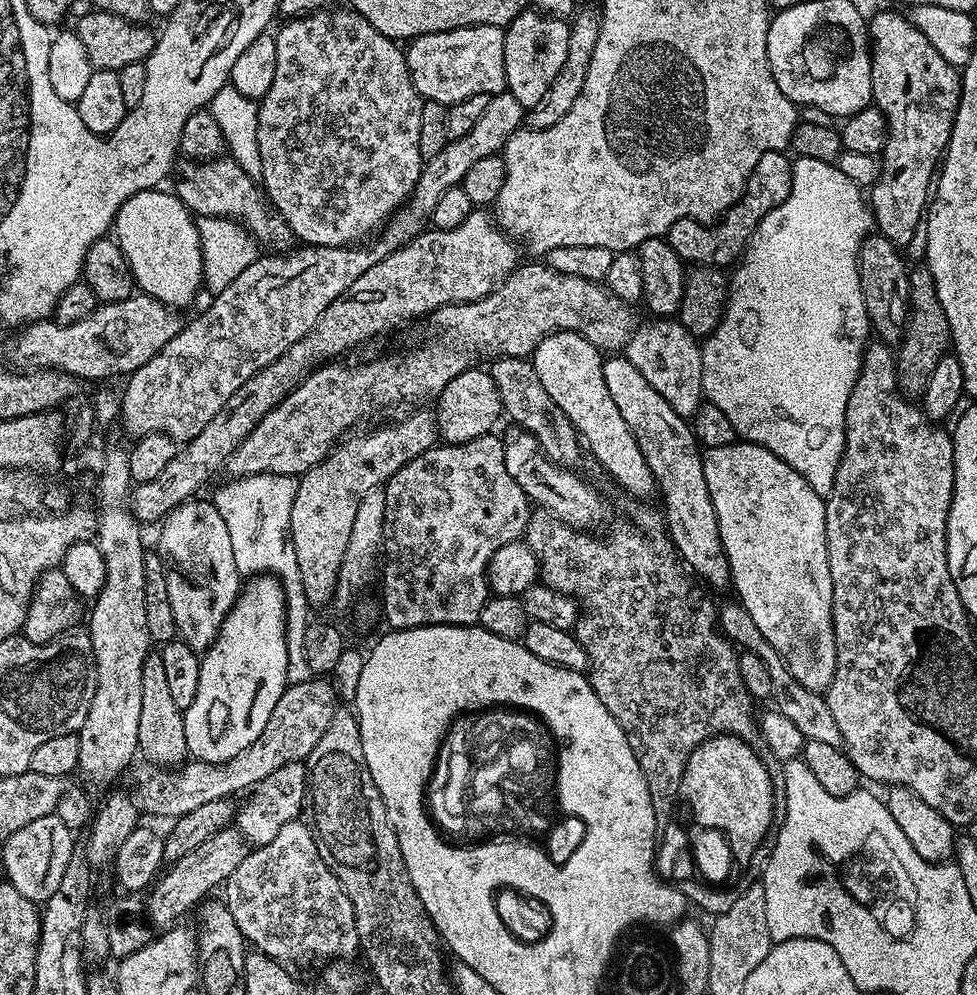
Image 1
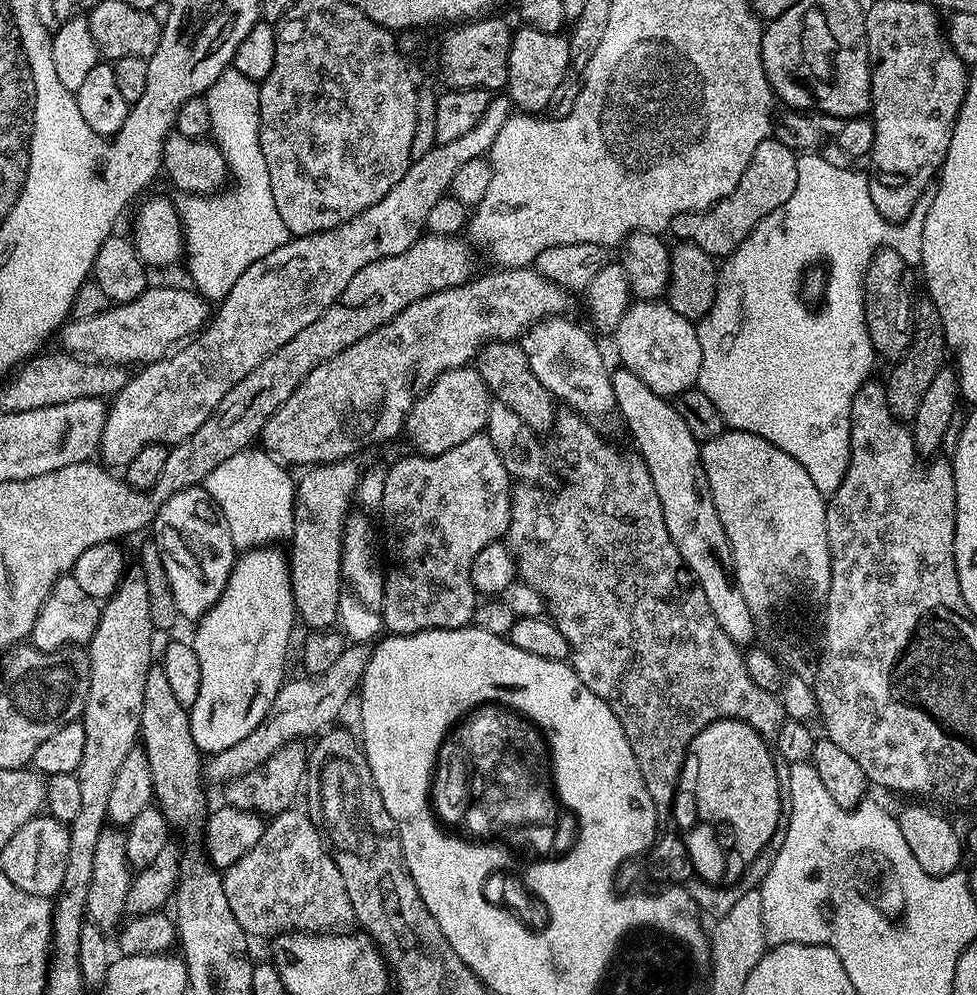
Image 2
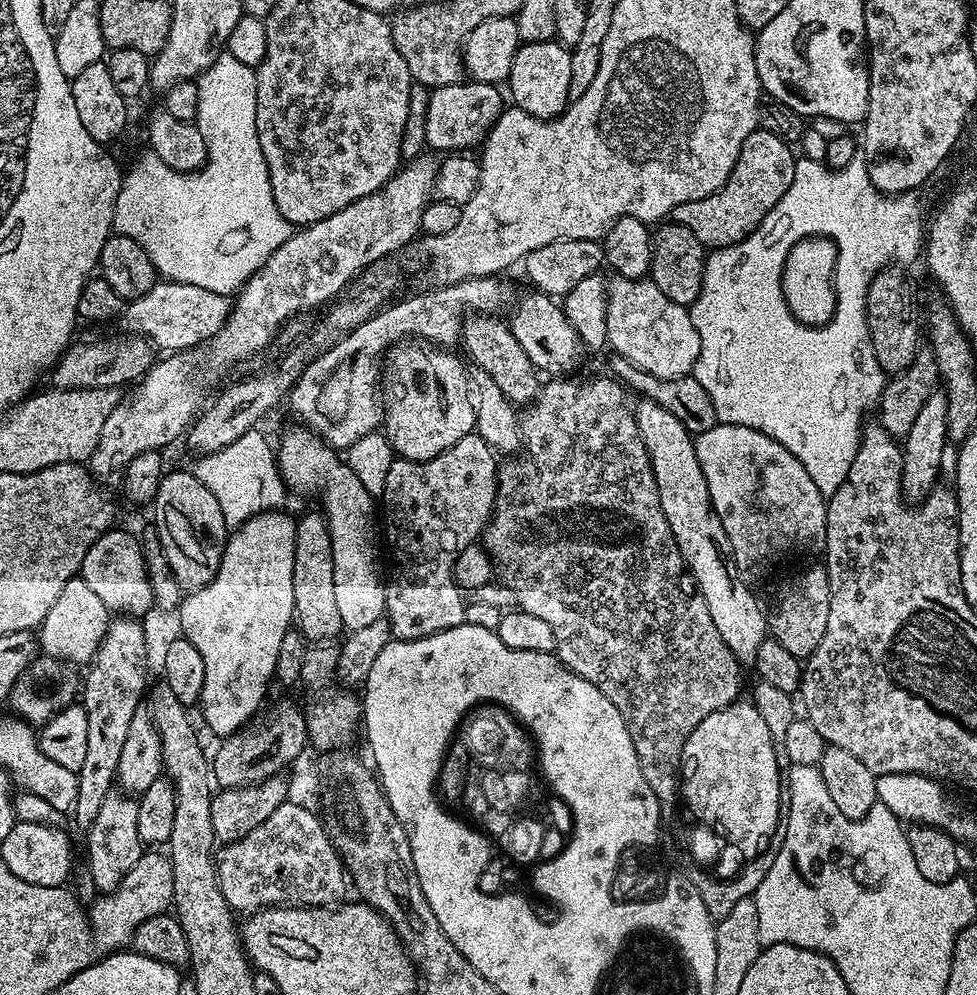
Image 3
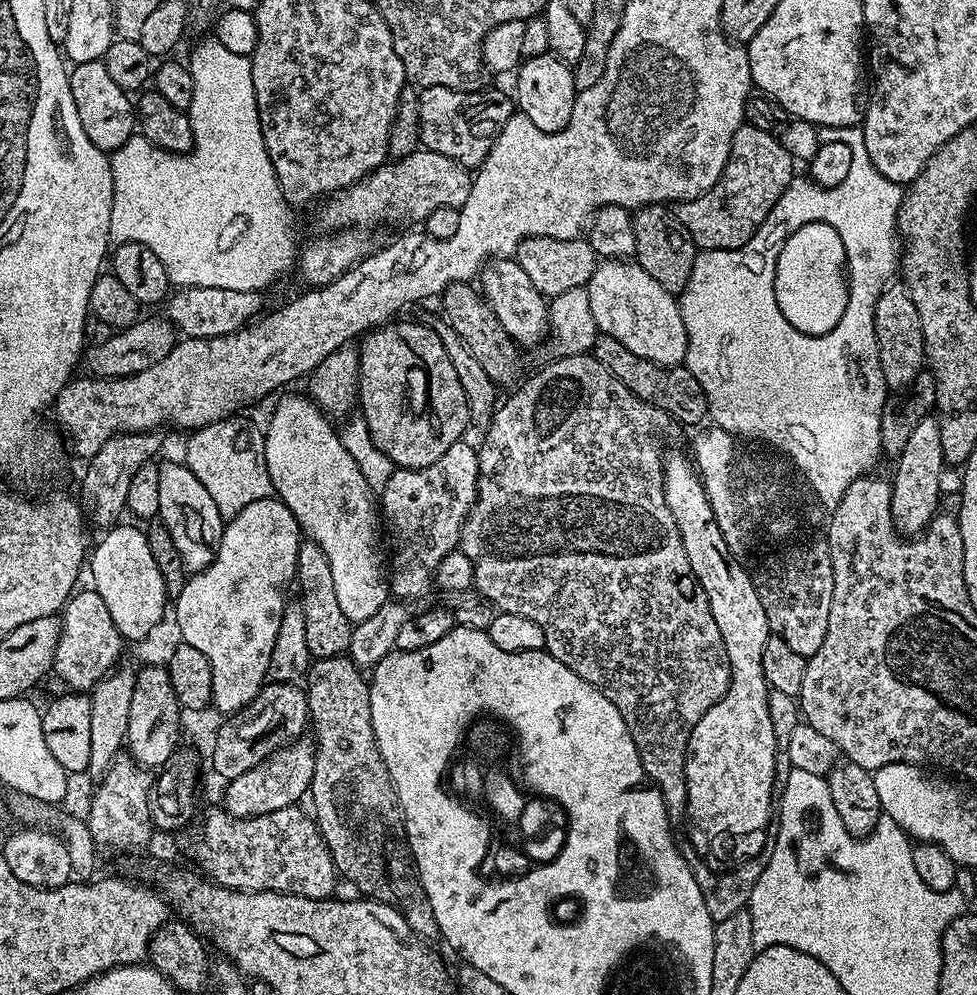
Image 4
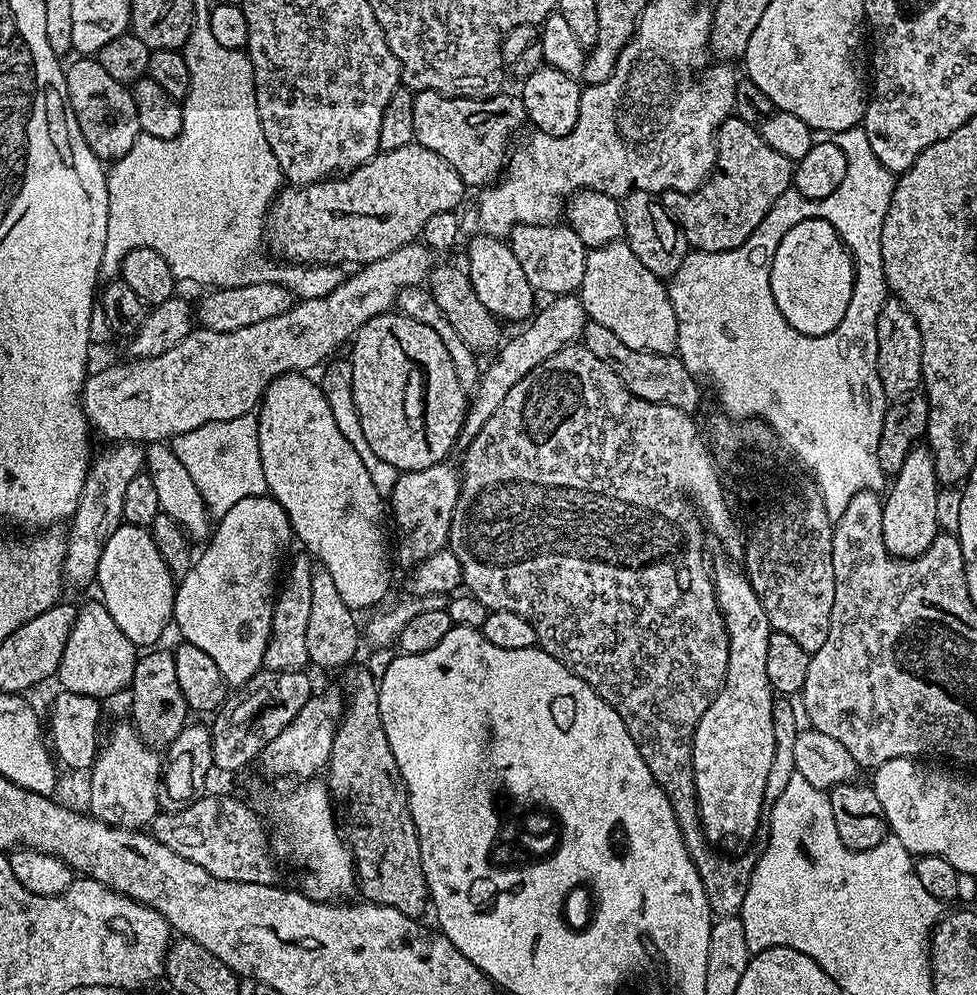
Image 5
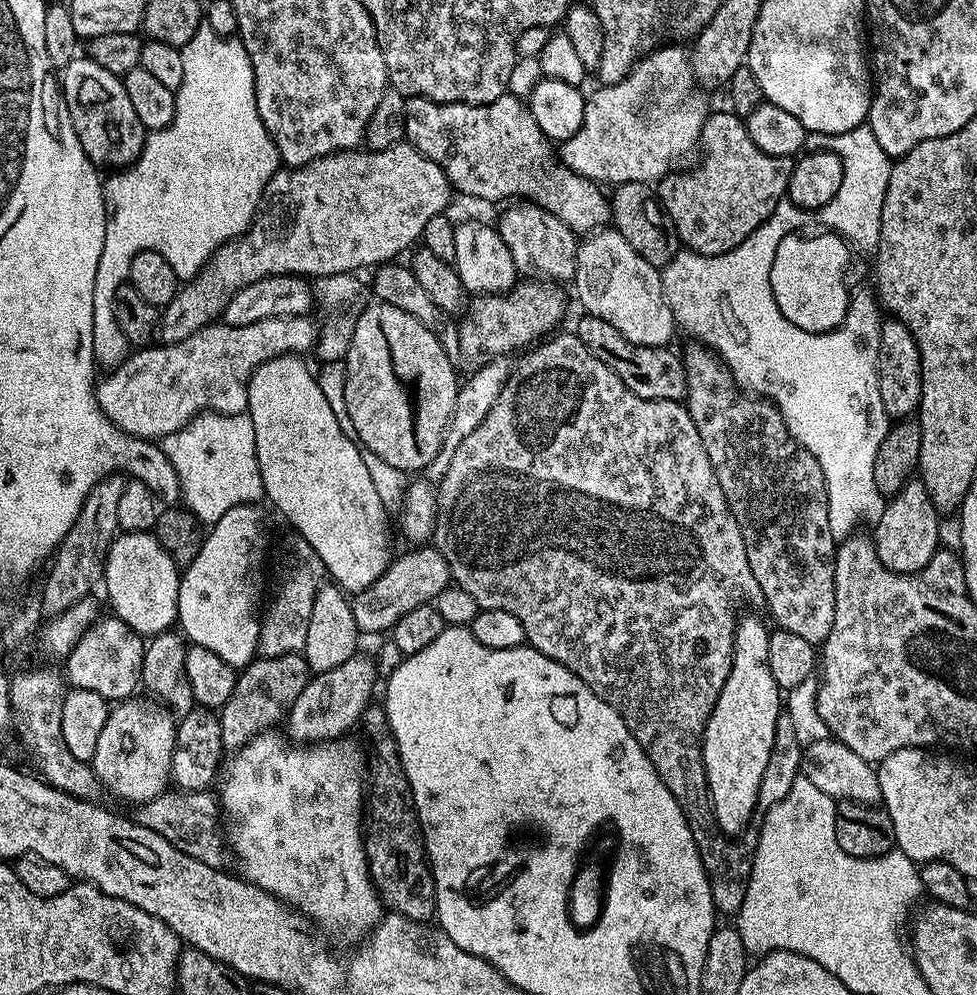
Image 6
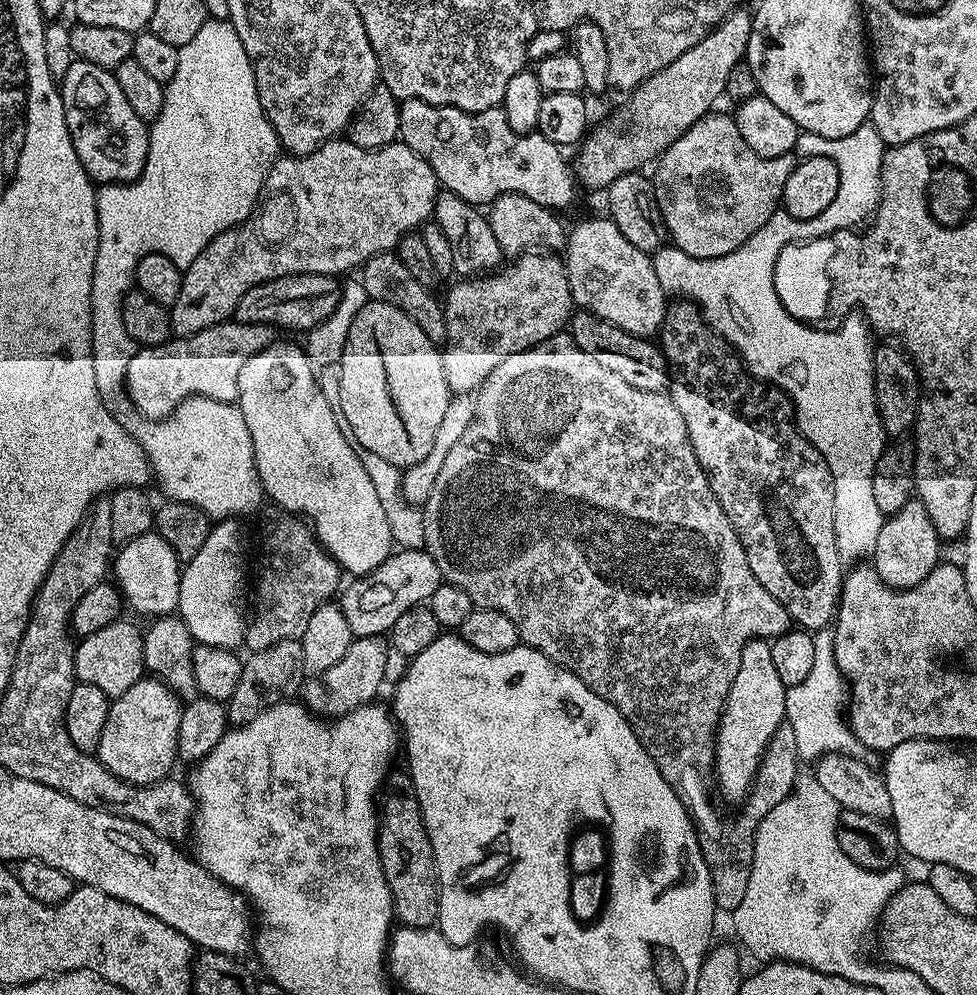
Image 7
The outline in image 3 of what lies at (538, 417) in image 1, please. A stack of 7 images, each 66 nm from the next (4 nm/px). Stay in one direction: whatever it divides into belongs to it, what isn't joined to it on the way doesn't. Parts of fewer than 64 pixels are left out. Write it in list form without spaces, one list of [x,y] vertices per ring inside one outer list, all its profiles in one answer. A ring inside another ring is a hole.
[[[476,314],[465,323],[462,333],[462,345],[468,351],[467,359],[471,361],[475,367],[486,370],[486,374],[490,374],[490,378],[494,378],[496,383],[502,390],[502,394],[506,394],[506,398],[510,403],[517,406],[527,406],[536,399],[542,387],[541,377],[538,375],[538,369],[530,362],[530,358],[526,358],[526,350],[522,350],[522,346],[518,346],[518,338],[514,338],[511,327],[507,323],[504,324],[492,314]]]

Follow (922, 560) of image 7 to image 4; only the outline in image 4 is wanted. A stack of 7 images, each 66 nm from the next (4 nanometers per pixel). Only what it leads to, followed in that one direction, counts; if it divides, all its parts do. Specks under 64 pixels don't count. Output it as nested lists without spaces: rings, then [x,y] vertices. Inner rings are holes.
[[[935,415],[922,418],[918,426],[914,426],[910,438],[906,441],[906,450],[895,457],[896,473],[890,476],[892,485],[892,525],[897,532],[912,538],[928,527],[932,517],[937,515],[940,504],[940,479],[944,476],[946,465],[942,454],[942,432]]]

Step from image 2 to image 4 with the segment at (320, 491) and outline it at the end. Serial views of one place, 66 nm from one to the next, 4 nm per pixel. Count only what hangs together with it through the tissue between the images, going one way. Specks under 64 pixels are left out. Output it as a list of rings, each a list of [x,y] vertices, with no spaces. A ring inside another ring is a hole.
[[[305,539],[301,543],[294,584],[300,587],[298,603],[302,606],[302,614],[306,614],[306,646],[310,646],[310,654],[318,660],[345,655],[350,646],[353,623],[346,618],[346,614],[342,614],[342,606],[338,606],[330,562],[326,554],[322,554],[322,546],[313,540]]]

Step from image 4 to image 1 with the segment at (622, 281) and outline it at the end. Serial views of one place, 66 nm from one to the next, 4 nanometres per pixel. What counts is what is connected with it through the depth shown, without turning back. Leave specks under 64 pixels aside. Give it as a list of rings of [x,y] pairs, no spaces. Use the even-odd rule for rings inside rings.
[[[652,318],[649,324],[641,323],[632,337],[626,341],[626,355],[638,370],[642,370],[642,378],[674,406],[679,416],[691,418],[695,416],[702,403],[704,387],[702,386],[701,341],[681,326],[676,318]]]

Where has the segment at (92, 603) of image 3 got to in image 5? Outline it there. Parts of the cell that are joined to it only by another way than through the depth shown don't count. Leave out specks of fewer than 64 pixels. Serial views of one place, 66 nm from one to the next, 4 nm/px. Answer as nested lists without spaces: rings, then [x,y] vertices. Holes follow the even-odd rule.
[[[103,602],[88,604],[79,609],[73,629],[70,630],[69,641],[66,642],[65,650],[62,653],[60,664],[57,666],[55,679],[60,679],[59,687],[65,692],[74,694],[86,694],[101,702],[107,701],[107,696],[116,696],[120,691],[127,689],[134,678],[134,666],[138,659],[138,649],[135,644],[118,630],[114,618],[110,618],[110,610],[106,610]]]

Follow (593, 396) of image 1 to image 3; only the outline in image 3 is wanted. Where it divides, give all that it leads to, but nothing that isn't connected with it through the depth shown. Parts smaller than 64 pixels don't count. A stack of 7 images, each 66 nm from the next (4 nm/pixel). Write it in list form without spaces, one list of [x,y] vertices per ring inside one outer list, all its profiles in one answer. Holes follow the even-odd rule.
[[[529,291],[529,296],[524,296],[515,305],[516,317],[510,320],[510,327],[514,338],[518,338],[518,346],[526,350],[526,358],[541,373],[549,372],[552,378],[560,378],[565,374],[572,374],[580,364],[580,351],[582,345],[576,327],[568,320],[563,307],[553,297],[545,296],[543,292]]]

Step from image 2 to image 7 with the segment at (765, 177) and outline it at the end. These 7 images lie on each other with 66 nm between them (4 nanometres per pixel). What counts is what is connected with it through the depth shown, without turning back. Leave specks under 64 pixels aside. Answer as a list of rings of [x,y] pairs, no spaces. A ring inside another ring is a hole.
[[[713,110],[703,116],[694,126],[681,134],[667,150],[661,152],[655,161],[656,176],[651,177],[656,187],[656,201],[668,235],[675,247],[681,248],[694,258],[709,260],[730,254],[750,238],[762,226],[766,226],[775,212],[781,207],[786,178],[794,171],[798,163],[795,155],[789,154],[778,158],[762,158],[750,146],[738,130],[731,115],[723,116],[720,110]]]

